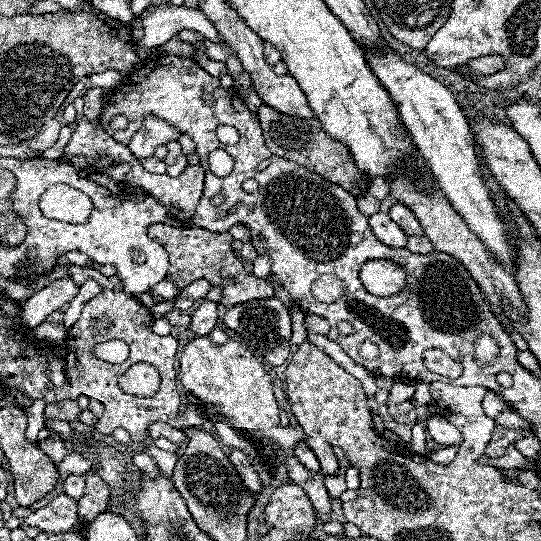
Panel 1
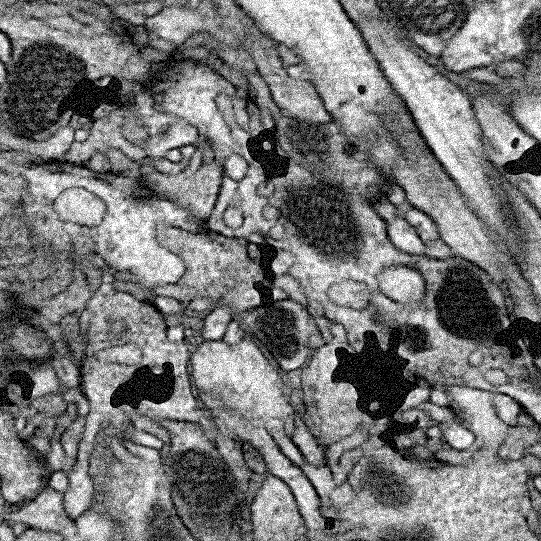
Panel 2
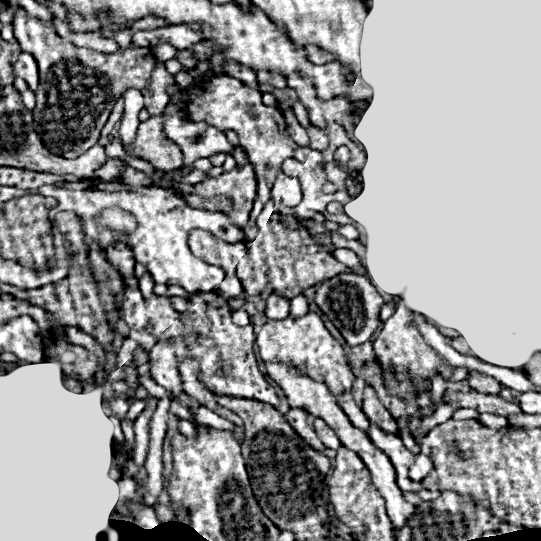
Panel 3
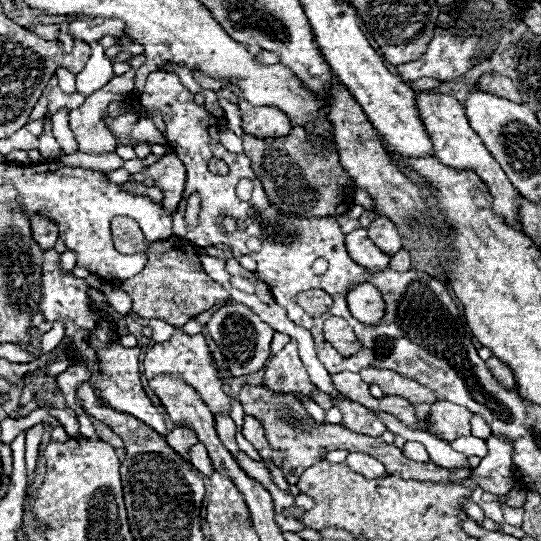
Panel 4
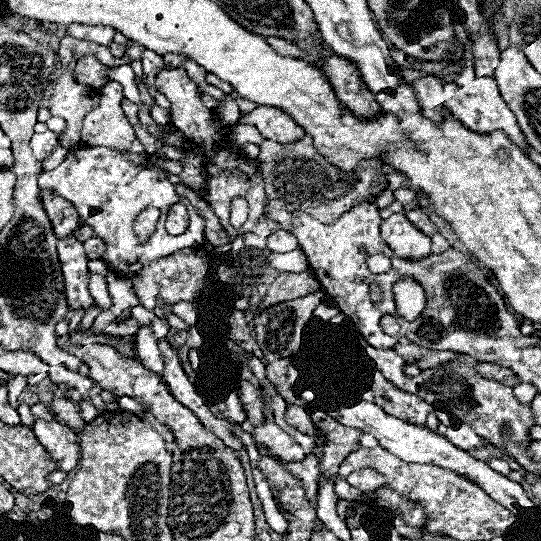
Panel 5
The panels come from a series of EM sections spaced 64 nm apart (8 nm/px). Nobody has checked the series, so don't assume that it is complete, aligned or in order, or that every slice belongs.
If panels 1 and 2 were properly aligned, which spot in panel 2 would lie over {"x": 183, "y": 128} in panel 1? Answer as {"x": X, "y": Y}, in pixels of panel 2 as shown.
{"x": 198, "y": 131}

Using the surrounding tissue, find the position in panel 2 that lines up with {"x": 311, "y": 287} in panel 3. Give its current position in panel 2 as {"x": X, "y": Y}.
{"x": 248, "y": 311}

